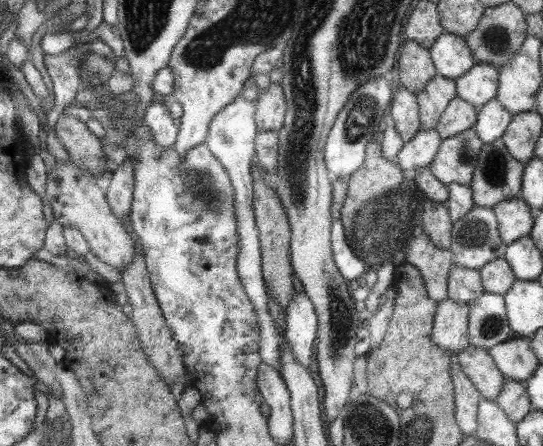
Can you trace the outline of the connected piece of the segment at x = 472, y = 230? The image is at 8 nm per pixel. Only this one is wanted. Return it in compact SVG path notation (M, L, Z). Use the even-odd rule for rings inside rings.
M475 206L469 215L453 224L452 234L453 245L449 250L453 254L454 263L458 266L479 271L485 264L493 263L497 259L504 259L508 251L505 241L501 238L500 226L492 208Z

